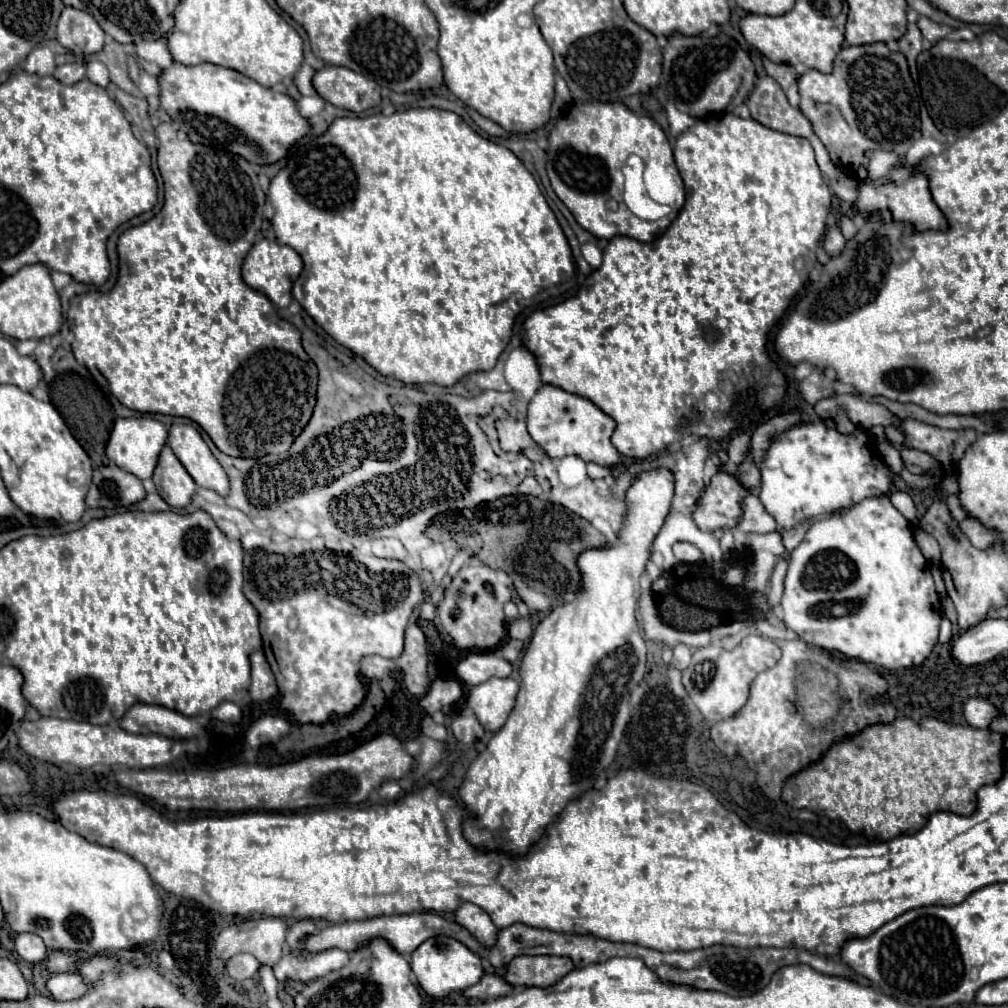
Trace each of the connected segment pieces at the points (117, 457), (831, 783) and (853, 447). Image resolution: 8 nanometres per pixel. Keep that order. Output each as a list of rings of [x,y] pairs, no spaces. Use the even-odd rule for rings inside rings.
[[[119,418],[111,430],[111,438],[105,452],[107,458],[121,470],[135,474],[139,480],[147,480],[153,476],[157,458],[165,444],[167,444],[167,426],[157,422],[155,418]]]
[[[901,716],[889,724],[867,726],[855,736],[835,742],[821,756],[821,760],[787,778],[781,798],[794,808],[807,808],[817,816],[841,820],[849,826],[851,832],[887,842],[901,834],[919,832],[927,818],[939,810],[961,816],[973,814],[977,790],[985,784],[995,784],[1003,774],[1001,744],[1003,736],[991,730],[947,724],[935,718],[913,722],[911,718]]]
[[[823,422],[801,424],[773,440],[761,464],[763,486],[759,498],[765,510],[775,516],[777,524],[789,530],[805,518],[827,516],[837,508],[847,510],[865,498],[887,494],[893,484],[891,476],[893,472],[873,454],[865,430],[843,436]]]

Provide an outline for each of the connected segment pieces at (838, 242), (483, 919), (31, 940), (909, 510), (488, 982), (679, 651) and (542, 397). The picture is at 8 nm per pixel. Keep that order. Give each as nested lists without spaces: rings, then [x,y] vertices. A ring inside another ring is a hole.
[[[831,226],[827,236],[825,236],[825,250],[829,256],[839,256],[843,254],[843,246],[845,246],[845,238],[841,234],[841,230],[837,226]]]
[[[461,904],[455,912],[455,922],[459,922],[463,928],[467,928],[481,944],[485,946],[493,946],[495,938],[497,938],[497,928],[491,922],[487,912],[481,912],[479,906],[475,904]]]
[[[19,934],[15,938],[15,948],[17,948],[17,954],[29,964],[43,962],[47,958],[47,948],[37,934]]]
[[[891,492],[889,500],[909,522],[917,524],[917,508],[915,508],[915,504],[913,504],[909,494],[905,494],[905,492]]]
[[[485,974],[481,978],[479,984],[471,986],[469,990],[465,990],[463,994],[469,996],[469,998],[481,998],[481,1000],[487,1000],[487,998],[499,998],[499,996],[507,996],[511,994],[515,988],[511,984],[507,984],[501,976],[495,976],[495,974]]]
[[[685,644],[673,646],[673,666],[677,666],[679,670],[685,670],[689,662],[691,662],[691,650]]]
[[[543,384],[537,390],[527,410],[527,432],[551,458],[579,456],[581,460],[595,462],[599,466],[615,466],[619,462],[619,452],[611,444],[615,426],[615,420],[597,408],[591,400],[551,384]]]

